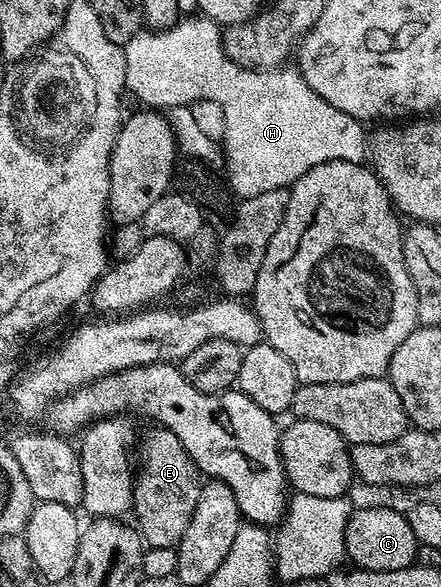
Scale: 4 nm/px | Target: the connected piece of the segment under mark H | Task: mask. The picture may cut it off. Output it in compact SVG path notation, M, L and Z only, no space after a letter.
M195 16L196 18L181 17L172 26L167 29L148 29L145 28L139 34L134 36L134 40L130 40L123 46L124 59L126 60L126 80L124 85L127 93L132 94L148 108L164 108L160 106L188 106L191 102L200 102L205 98L208 102L220 106L219 113L225 120L225 134L222 139L224 145L224 166L228 169L228 178L226 174L226 185L233 195L237 194L237 199L243 200L250 196L258 196L262 192L270 192L274 188L288 188L293 182L297 182L303 174L310 172L310 168L314 168L318 164L326 164L330 160L346 160L347 162L364 162L366 158L366 130L360 119L354 116L346 116L346 112L338 112L338 108L334 108L334 104L326 104L326 100L322 100L322 96L318 96L318 92L314 92L314 88L310 88L310 84L306 84L306 80L300 75L299 69L292 68L273 68L271 70L245 70L238 64L234 64L226 56L224 51L224 43L222 41L222 30L215 22L211 22L209 18L203 16Z

